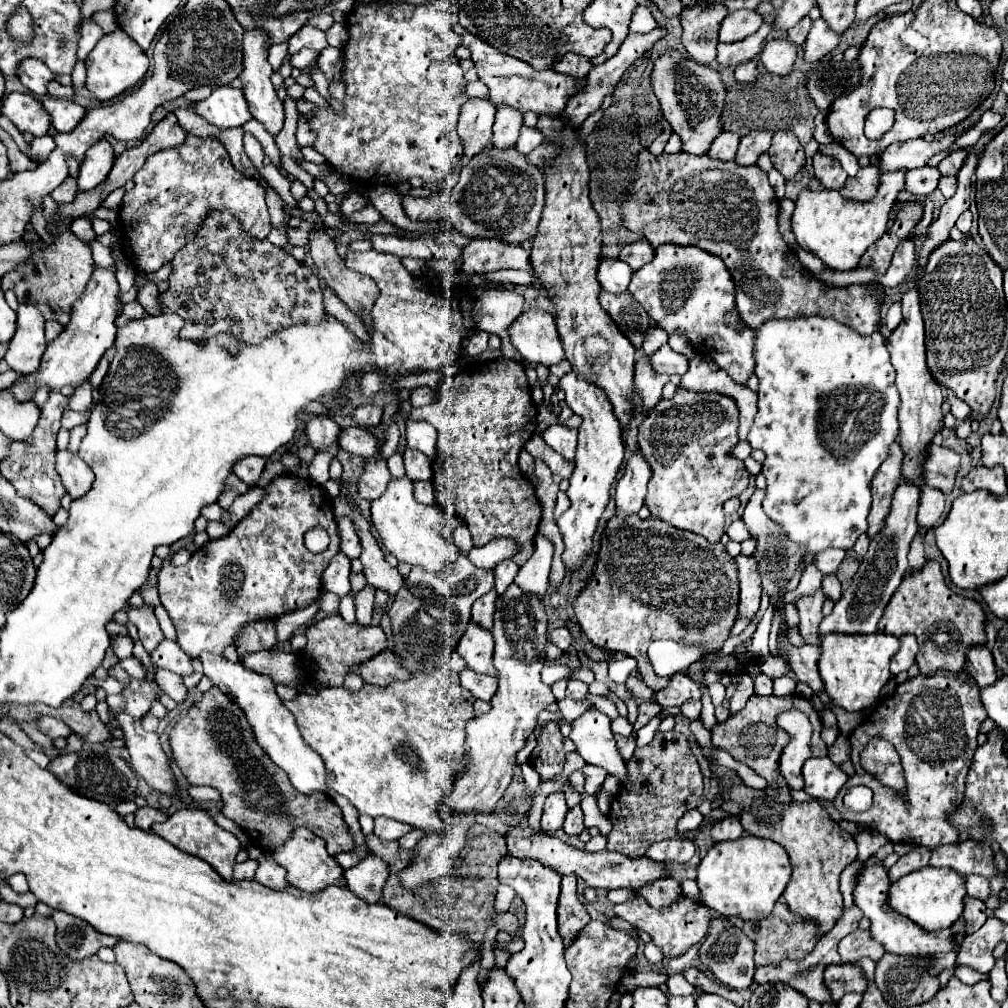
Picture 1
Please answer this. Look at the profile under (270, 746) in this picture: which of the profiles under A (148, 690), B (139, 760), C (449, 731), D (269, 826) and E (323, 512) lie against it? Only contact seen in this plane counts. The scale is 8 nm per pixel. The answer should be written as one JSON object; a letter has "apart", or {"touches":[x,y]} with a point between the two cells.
{"A":"apart","B":"apart","C":{"touches":[308,744]},"D":{"touches":[264,749]},"E":{"touches":[210,653]}}

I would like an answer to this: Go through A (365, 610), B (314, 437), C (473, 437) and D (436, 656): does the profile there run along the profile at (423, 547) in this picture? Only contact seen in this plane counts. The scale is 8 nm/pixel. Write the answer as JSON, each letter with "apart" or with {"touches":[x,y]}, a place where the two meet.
{"A":"apart","B":"apart","C":{"touches":[441,508]},"D":{"touches":[439,571]}}

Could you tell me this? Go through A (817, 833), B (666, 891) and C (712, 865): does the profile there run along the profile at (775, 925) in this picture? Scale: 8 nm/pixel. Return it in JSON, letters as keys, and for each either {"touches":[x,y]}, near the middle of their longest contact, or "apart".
{"A":{"touches":[802,916]},"B":"apart","C":{"touches":[761,917]}}

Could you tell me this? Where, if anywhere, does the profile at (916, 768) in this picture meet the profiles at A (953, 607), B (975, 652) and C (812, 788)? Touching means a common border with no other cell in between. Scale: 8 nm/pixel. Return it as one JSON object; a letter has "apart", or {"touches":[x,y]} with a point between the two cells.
{"A":{"touches":[941,669]},"B":{"touches":[972,677]},"C":{"touches":[841,789]}}

